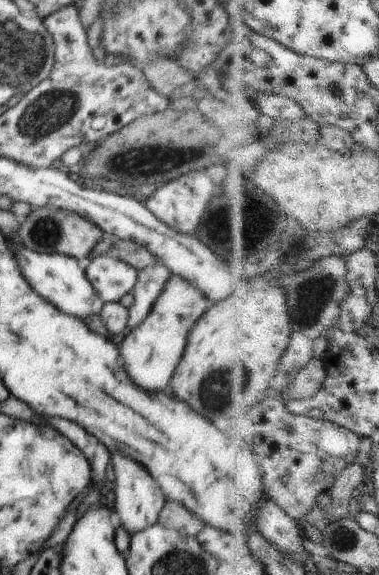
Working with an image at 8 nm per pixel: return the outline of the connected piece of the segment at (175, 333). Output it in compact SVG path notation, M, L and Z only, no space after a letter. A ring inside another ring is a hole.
M176 274L165 281L148 315L138 327L130 330L120 347L122 363L130 379L138 387L144 387L144 391L168 389L170 377L174 375L174 369L180 363L180 357L185 350L188 333L204 311L206 311L206 299L193 283Z

